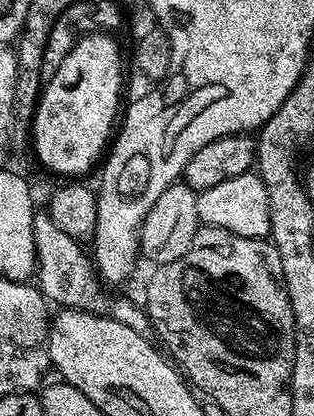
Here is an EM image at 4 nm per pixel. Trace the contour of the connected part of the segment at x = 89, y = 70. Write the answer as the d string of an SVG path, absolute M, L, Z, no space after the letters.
M94 32L92 34L85 34L76 42L75 45L67 52L67 56L63 56L63 62L59 64L59 68L55 72L55 76L51 76L44 83L41 97L37 104L37 112L33 115L32 129L31 129L31 146L37 149L37 158L49 170L54 170L57 174L73 174L69 176L81 176L77 174L85 174L89 170L89 165L93 161L102 157L103 151L106 149L107 143L110 141L111 135L115 130L115 123L119 118L119 111L121 106L121 50L117 47L117 42L105 32Z

